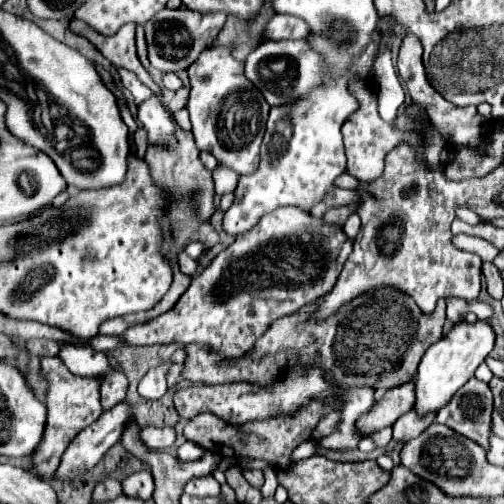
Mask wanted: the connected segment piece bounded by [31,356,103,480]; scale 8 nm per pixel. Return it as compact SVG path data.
M59 356L41 358L41 374L49 386L47 388L47 410L49 412L47 412L47 424L45 424L43 438L35 454L31 456L31 468L33 468L31 474L39 480L49 478L57 470L61 462L61 454L65 452L73 436L77 436L83 428L93 424L103 412L101 400L99 400L99 382L95 378L83 378L83 376L71 374Z

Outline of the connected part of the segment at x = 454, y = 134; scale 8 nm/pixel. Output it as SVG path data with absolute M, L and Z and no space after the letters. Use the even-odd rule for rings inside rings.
M407 34L401 42L401 48L399 48L399 56L397 56L397 72L401 76L401 80L405 82L411 98L415 104L419 104L431 124L441 132L441 136L451 142L451 144L465 144L465 146L475 146L477 142L481 142L481 134L485 134L487 130L487 120L477 112L475 106L453 106L451 102L447 102L445 98L441 98L441 94L437 94L429 82L427 82L427 76L425 76L425 70L423 70L423 64L421 64L421 54L423 54L423 48L421 48L421 42L413 36L413 34Z

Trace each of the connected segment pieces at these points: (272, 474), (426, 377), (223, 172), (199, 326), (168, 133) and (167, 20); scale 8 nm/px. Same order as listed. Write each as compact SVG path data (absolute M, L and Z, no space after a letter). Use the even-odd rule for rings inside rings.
M267 466L267 468L263 468L263 474L265 474L265 484L261 488L261 494L271 496L271 494L275 494L275 488L277 488L277 472L275 472L275 468Z
M477 320L473 324L467 322L455 324L453 330L447 336L443 336L437 344L433 344L421 358L415 378L417 404L413 406L413 410L419 416L437 414L453 398L453 394L475 374L477 366L493 350L493 344L495 344L495 334L487 320Z
M217 166L217 168L213 170L213 180L215 180L215 192L217 192L219 196L223 196L223 194L235 190L237 174L231 172L227 166Z
M295 206L277 208L273 214L265 214L249 234L243 234L229 248L217 254L201 274L193 276L187 292L167 314L129 328L123 338L129 344L201 344L225 358L239 358L253 348L257 338L261 338L273 322L295 314L299 308L323 296L337 280L351 250L353 244L347 240L341 226L311 218L307 210L295 210Z
M151 98L149 102L143 102L139 106L139 122L147 130L149 146L161 146L175 154L179 144L175 136L177 124L173 122L169 110L159 102L159 98Z
M163 8L145 22L145 38L151 66L161 72L185 72L197 60L199 52L215 42L217 34L225 24L225 18L225 14L199 14L189 8Z

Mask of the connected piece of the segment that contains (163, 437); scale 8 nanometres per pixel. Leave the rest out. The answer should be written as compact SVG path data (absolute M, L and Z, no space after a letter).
M145 426L145 428L141 428L141 438L151 450L161 450L161 448L175 444L175 430L169 426L165 426L165 428Z

